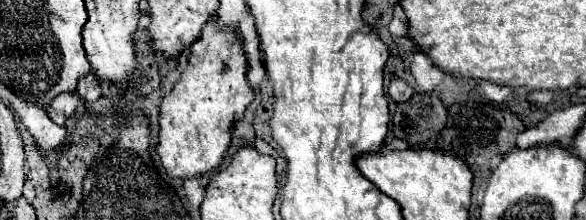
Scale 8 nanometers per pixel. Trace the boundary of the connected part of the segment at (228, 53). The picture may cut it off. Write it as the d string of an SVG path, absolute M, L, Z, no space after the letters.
M218 16L206 22L202 36L190 46L190 58L172 90L160 104L160 134L156 152L172 178L190 178L220 166L230 146L232 126L254 100L248 82L248 60L238 34L218 26Z

